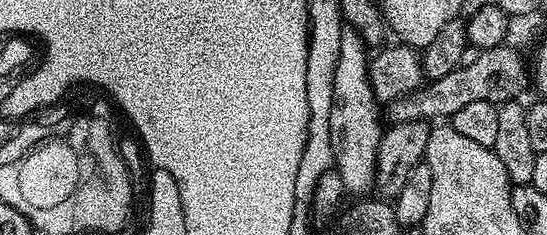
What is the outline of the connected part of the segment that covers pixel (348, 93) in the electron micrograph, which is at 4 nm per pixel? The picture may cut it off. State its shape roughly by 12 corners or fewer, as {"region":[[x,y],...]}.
{"region":[[344,27],[329,138],[348,193],[375,187],[385,131],[369,52]]}

